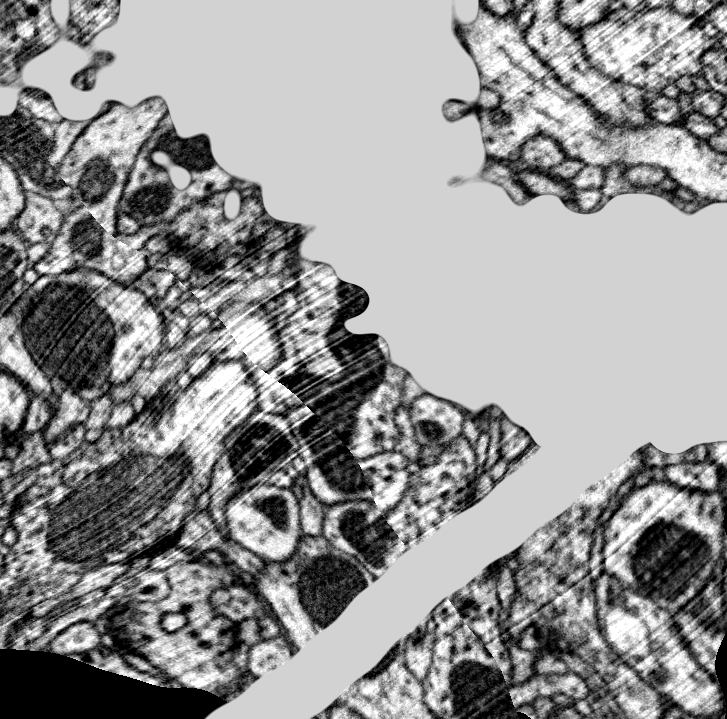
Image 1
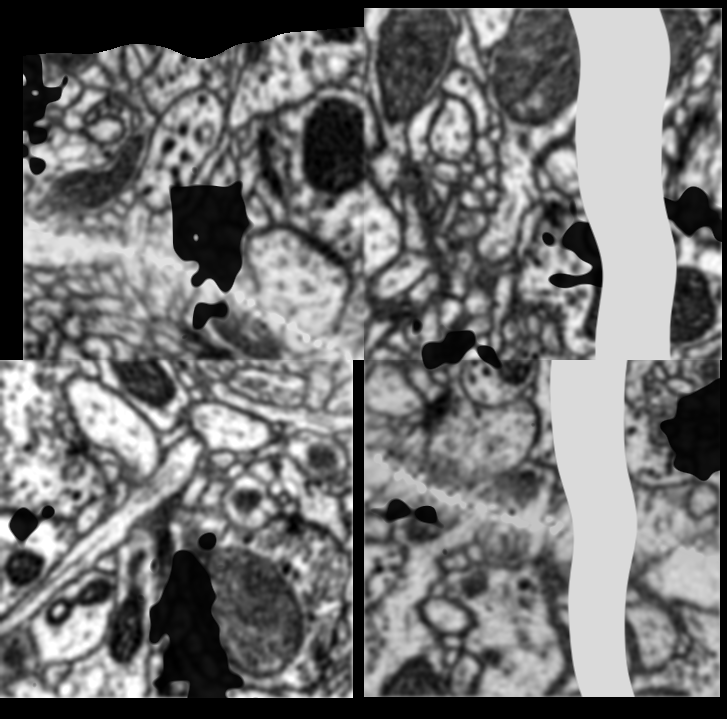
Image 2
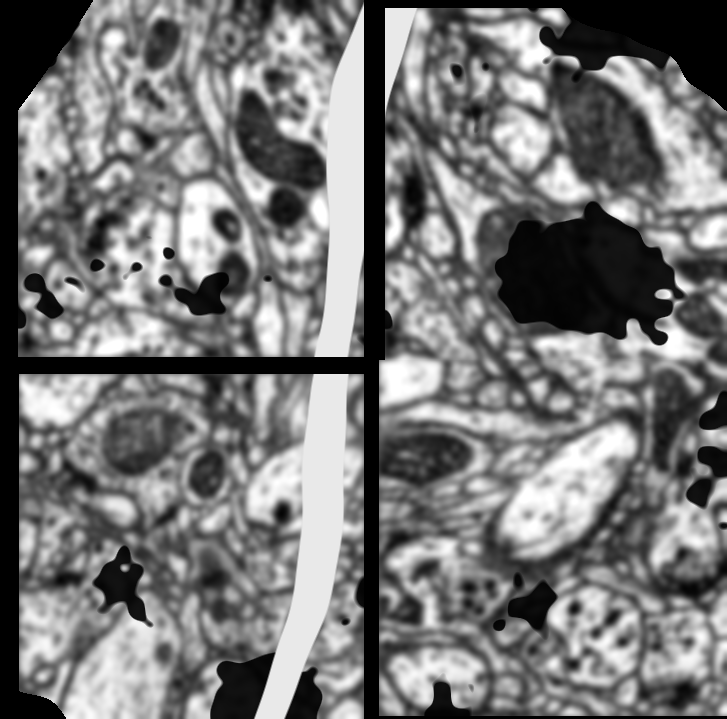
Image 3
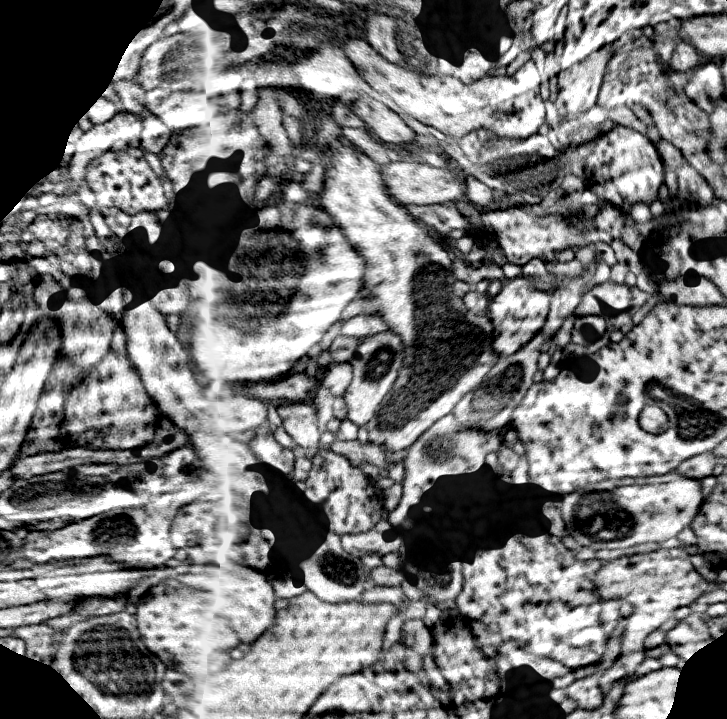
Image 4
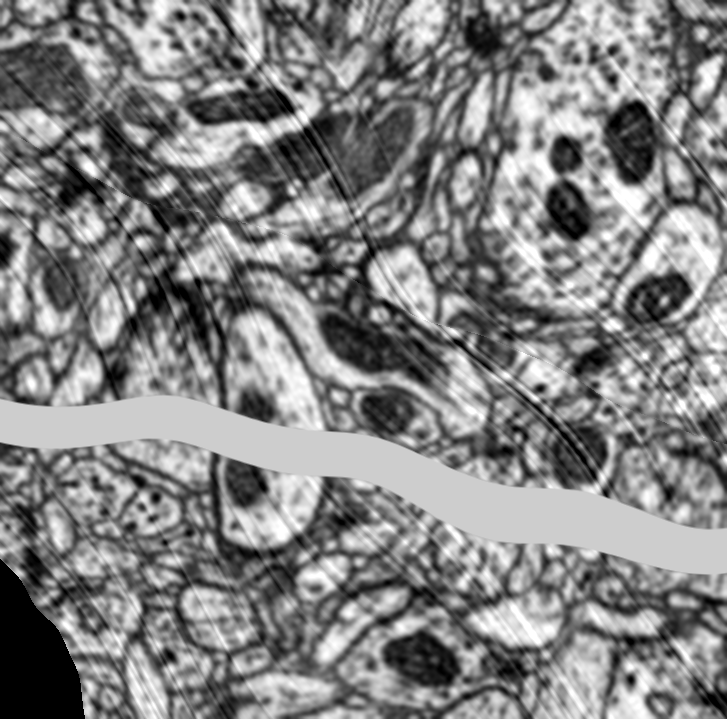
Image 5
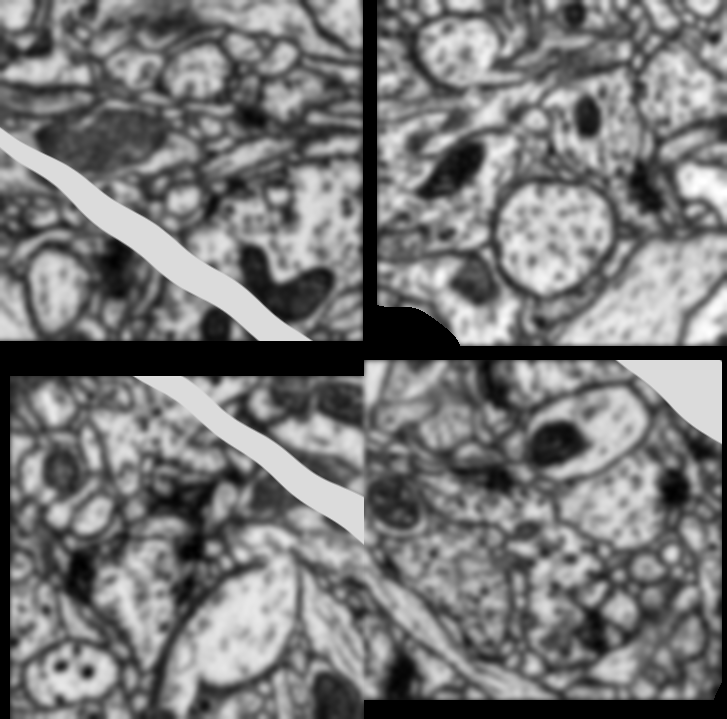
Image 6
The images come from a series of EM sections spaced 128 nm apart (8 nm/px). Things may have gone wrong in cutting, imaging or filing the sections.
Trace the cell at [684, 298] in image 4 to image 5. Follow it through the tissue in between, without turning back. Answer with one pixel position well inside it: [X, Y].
[537, 20]

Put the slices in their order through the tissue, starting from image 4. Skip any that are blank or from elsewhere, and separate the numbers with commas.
4, 5, 6, 3, 2, 1

